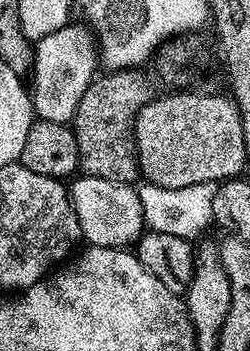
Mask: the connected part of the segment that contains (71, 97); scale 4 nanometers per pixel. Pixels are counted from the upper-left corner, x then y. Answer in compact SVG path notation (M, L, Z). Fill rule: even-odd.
M74 25L62 27L57 29L57 33L49 33L49 37L40 39L34 44L29 72L29 94L31 105L40 119L70 124L77 113L77 105L81 105L85 89L89 89L100 70L101 60L96 44L88 28L83 27Z

